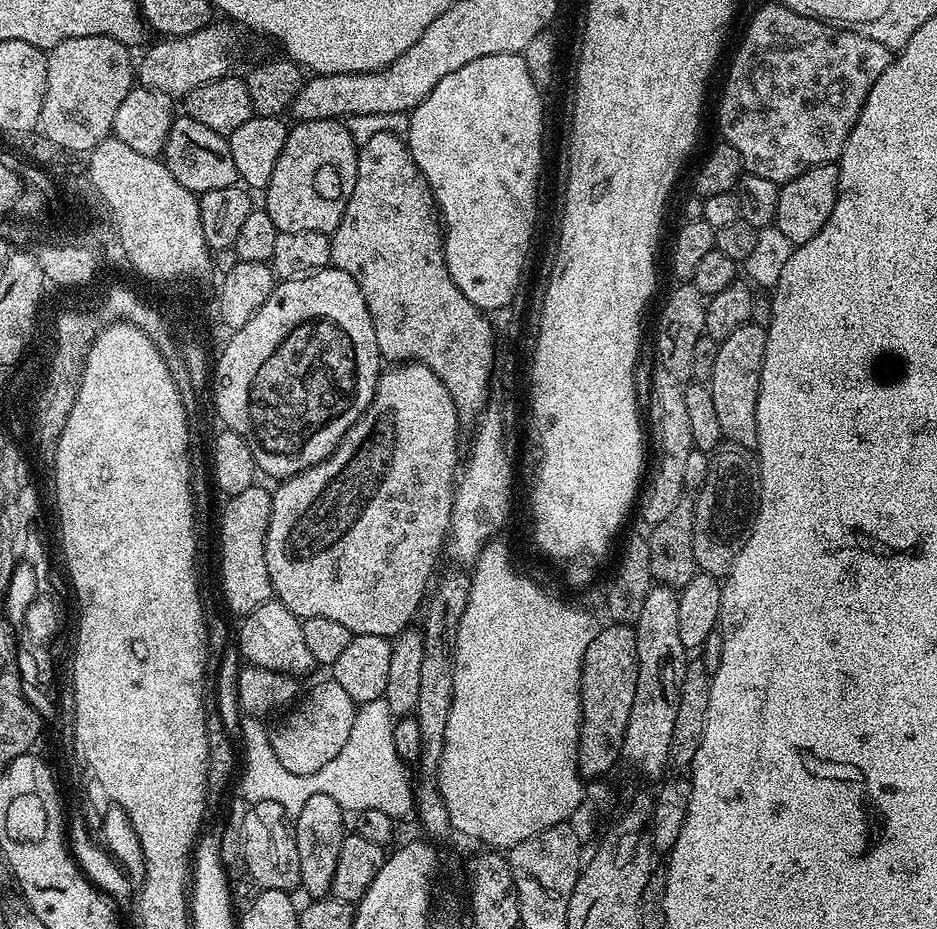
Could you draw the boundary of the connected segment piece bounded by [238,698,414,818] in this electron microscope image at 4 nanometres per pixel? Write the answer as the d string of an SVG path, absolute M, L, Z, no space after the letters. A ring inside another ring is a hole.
M383 698L371 700L359 705L356 710L353 726L346 746L342 747L326 766L322 766L316 773L309 776L291 776L286 767L278 762L269 740L269 729L263 728L261 721L254 716L244 716L241 719L240 732L244 735L244 752L242 748L242 771L239 773L239 795L244 800L257 804L263 800L278 802L284 813L290 818L295 818L306 806L309 798L314 794L330 794L334 802L343 808L345 813L355 814L362 810L382 810L382 814L390 814L393 818L401 818L414 808L410 799L410 784L408 788L408 768L405 761L398 758L394 750L394 738L392 737L392 725L394 717L390 714L390 706L386 706ZM352 740L364 740L364 742L380 742L380 748L384 748L384 756L368 756L368 764L372 764L372 776L368 780L356 780L356 776L364 776L364 772L356 772L356 744Z

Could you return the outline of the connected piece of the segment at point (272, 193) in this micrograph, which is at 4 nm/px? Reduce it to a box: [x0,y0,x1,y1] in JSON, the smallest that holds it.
[262,119,358,233]

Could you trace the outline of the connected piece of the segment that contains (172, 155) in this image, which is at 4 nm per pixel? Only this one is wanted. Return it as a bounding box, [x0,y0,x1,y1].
[162,114,240,194]

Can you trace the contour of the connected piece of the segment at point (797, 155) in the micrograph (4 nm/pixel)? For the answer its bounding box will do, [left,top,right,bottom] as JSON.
[720,2,893,185]

